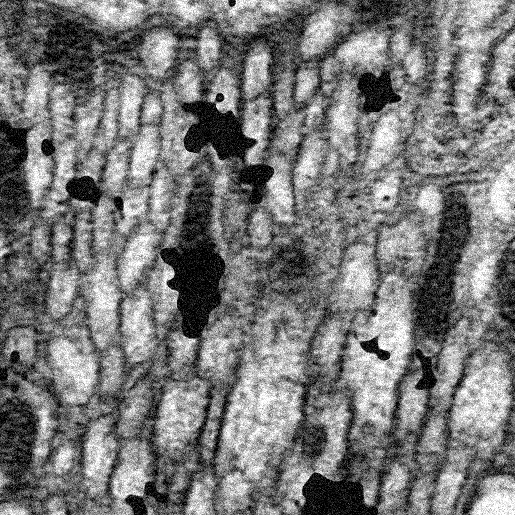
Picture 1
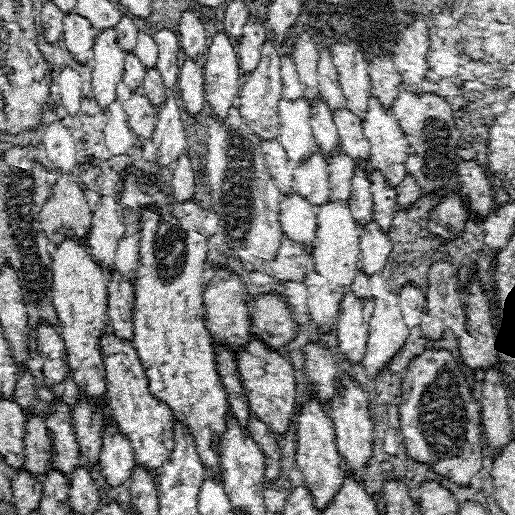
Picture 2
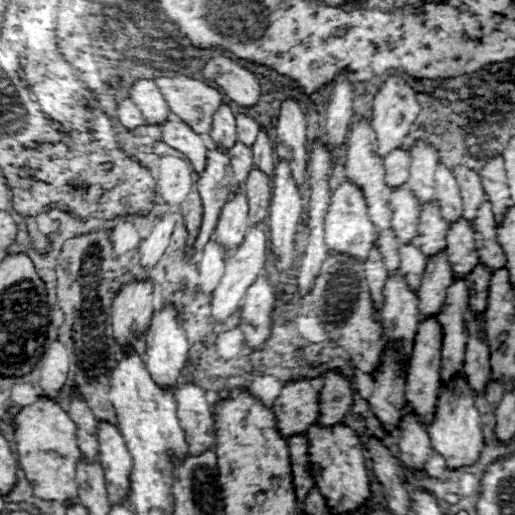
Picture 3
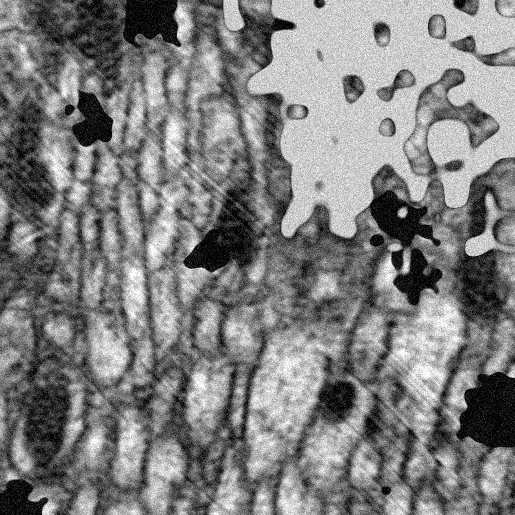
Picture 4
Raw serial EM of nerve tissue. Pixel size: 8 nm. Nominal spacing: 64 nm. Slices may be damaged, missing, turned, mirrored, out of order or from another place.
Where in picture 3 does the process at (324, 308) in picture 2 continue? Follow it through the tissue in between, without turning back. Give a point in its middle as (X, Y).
(388, 404)

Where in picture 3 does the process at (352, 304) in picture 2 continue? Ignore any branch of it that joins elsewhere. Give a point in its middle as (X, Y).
(416, 441)

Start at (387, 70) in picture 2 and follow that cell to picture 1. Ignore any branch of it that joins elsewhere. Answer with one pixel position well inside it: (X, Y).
(61, 102)

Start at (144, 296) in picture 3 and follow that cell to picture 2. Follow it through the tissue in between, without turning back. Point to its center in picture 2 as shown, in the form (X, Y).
(65, 212)

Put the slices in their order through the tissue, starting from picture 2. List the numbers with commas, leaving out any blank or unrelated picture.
2, 1, 4, 3

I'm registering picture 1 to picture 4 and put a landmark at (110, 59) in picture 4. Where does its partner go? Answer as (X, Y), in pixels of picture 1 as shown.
(82, 89)

